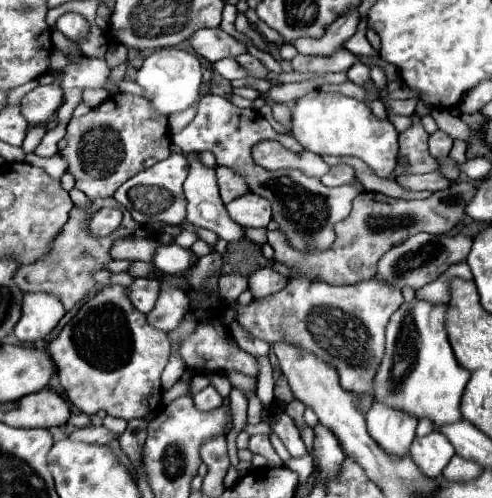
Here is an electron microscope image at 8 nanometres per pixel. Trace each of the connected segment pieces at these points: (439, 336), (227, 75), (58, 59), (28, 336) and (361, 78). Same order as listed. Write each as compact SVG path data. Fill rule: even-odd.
M413 298L409 304L405 302L395 316L391 316L389 324L387 324L387 344L385 344L385 356L379 364L379 370L373 378L373 398L381 404L387 404L395 410L407 412L411 416L415 416L417 420L427 418L433 422L435 430L439 430L443 424L453 424L463 420L459 404L461 404L461 396L465 390L465 384L469 380L469 372L465 368L459 366L459 362L453 356L453 350L449 346L447 340L447 332L445 332L445 306L435 306L423 300Z
M223 58L223 60L215 62L215 64L211 64L211 68L213 68L217 74L221 74L225 80L237 80L237 78L249 76L249 72L247 72L245 68L241 68L235 58Z
M53 50L49 57L49 71L61 70L69 65L67 55L59 50Z
M25 292L21 304L21 318L15 324L15 336L23 344L43 340L63 318L63 302L51 292Z
M355 62L355 64L347 70L347 76L349 76L351 82L363 86L363 84L369 80L369 66L365 66L365 64L361 64L361 62Z

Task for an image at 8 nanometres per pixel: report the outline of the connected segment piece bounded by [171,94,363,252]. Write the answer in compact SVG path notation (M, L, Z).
M213 94L203 96L199 100L197 116L193 118L193 122L187 128L183 128L179 134L173 134L171 140L183 150L183 154L189 154L189 152L201 154L205 150L213 152L217 158L217 164L227 166L235 174L239 174L245 180L249 192L271 200L273 222L277 222L287 242L295 246L295 250L301 250L301 252L319 252L319 250L331 248L335 240L333 226L339 220L349 216L353 198L363 192L363 186L359 180L353 180L351 184L343 184L337 188L327 188L317 178L309 178L301 174L299 170L271 172L257 166L251 156L251 148L263 140L277 140L293 152L303 152L303 146L297 144L297 140L291 134L275 132L271 124L257 110L241 110L223 96L213 96Z

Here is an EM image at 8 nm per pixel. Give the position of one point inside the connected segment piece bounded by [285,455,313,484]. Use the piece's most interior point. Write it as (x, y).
(303, 466)

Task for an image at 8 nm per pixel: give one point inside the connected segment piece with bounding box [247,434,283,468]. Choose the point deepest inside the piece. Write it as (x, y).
(259, 444)

